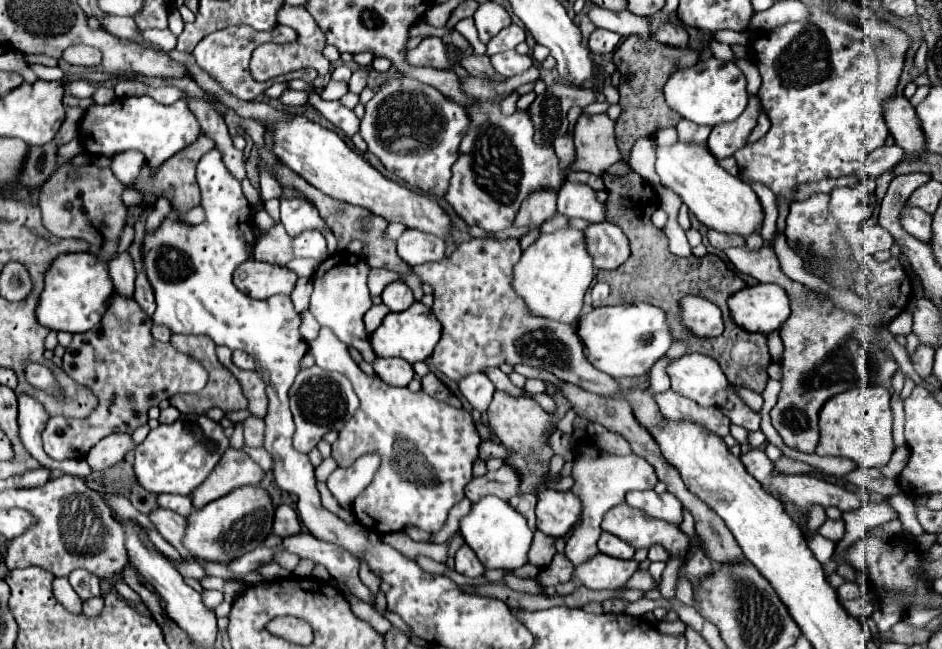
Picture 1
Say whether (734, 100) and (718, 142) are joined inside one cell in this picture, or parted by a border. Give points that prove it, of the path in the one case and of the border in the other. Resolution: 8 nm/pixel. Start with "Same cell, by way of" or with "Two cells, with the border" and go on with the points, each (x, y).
Two cells, with the border (712, 127), (717, 126), (718, 124), (735, 122), (736, 120), (738, 120), (738, 118), (746, 111), (746, 106), (748, 105), (751, 95)

